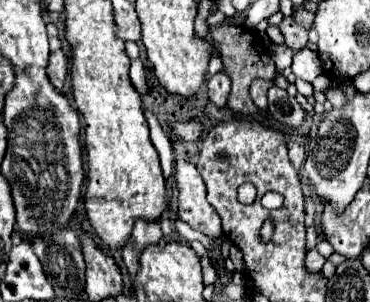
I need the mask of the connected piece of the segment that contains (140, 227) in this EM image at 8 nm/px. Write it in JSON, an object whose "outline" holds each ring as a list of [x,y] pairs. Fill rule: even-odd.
{"outline":[[[137,220],[137,224],[131,232],[131,238],[123,248],[123,262],[125,262],[131,278],[135,278],[135,272],[139,268],[139,256],[143,254],[143,248],[157,246],[161,238],[163,238],[163,234],[161,234],[159,222]]]}

